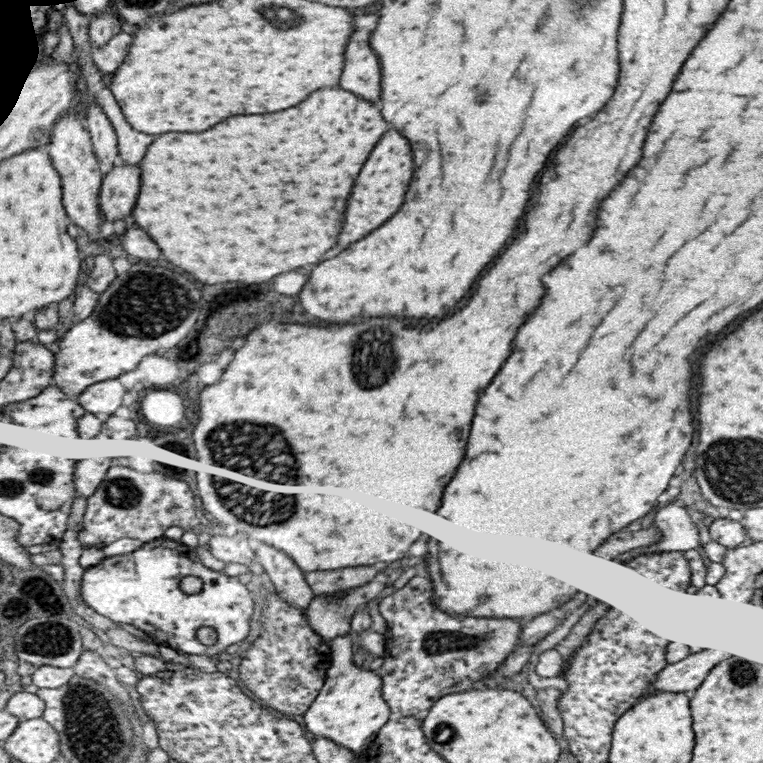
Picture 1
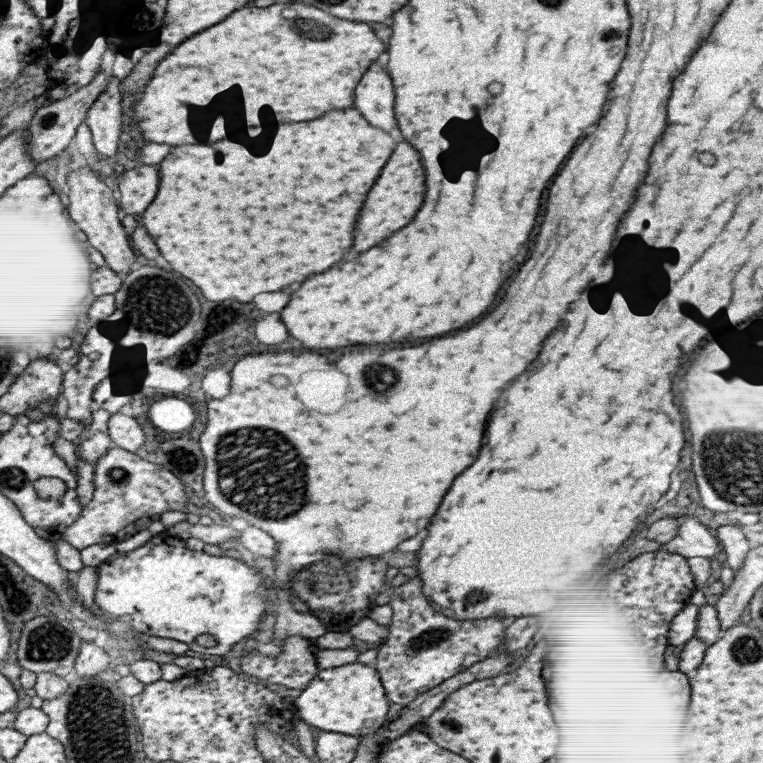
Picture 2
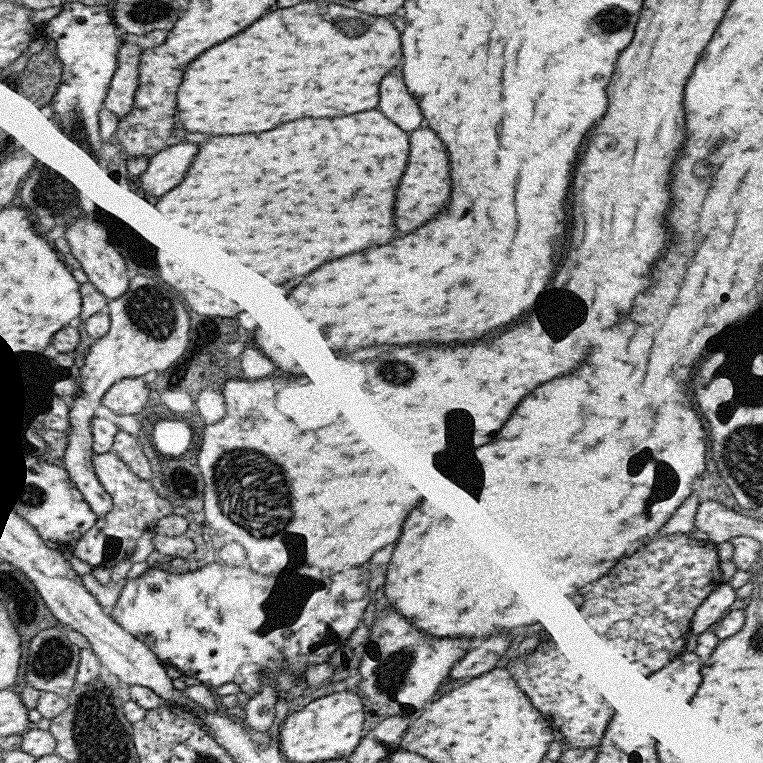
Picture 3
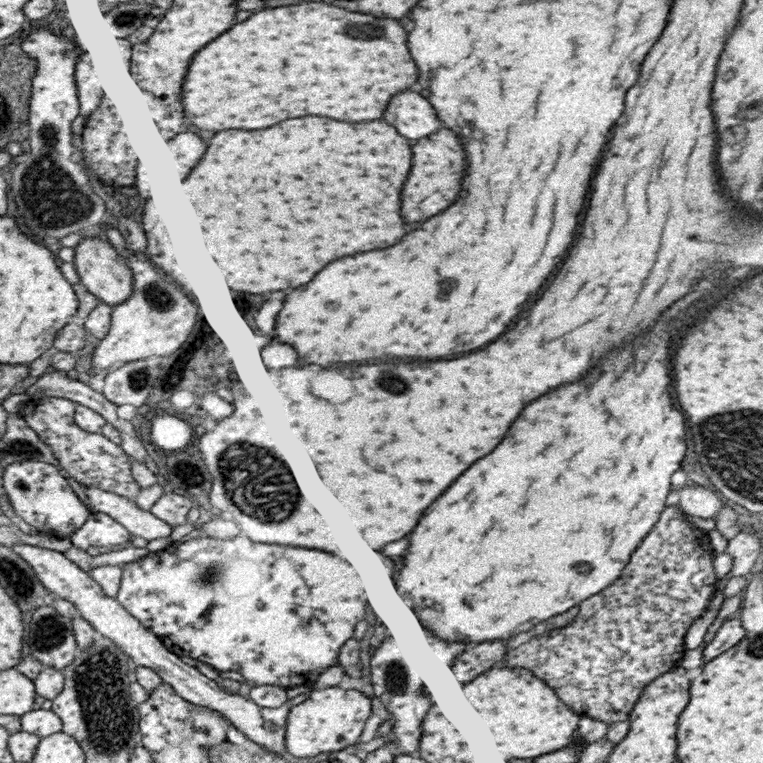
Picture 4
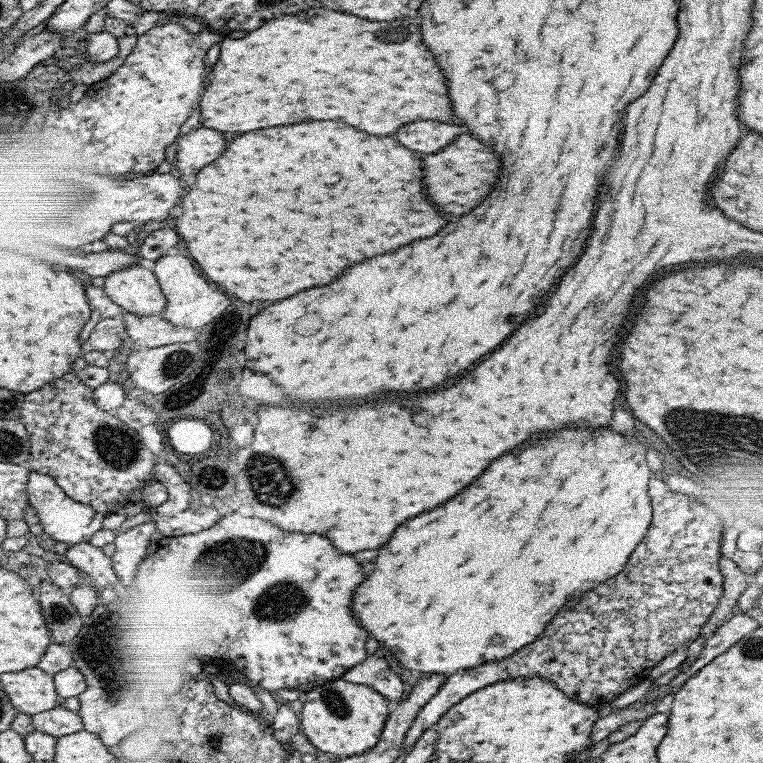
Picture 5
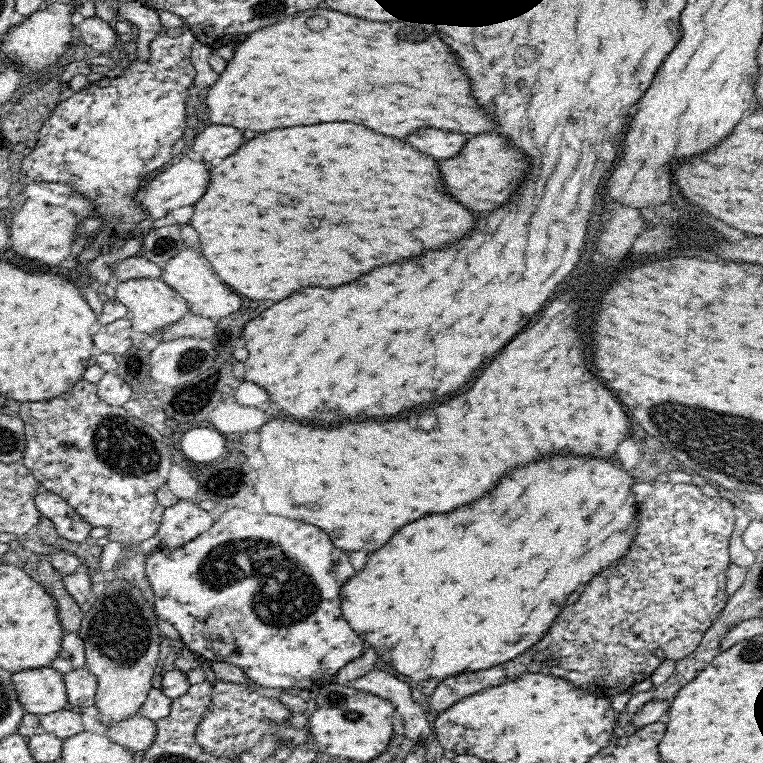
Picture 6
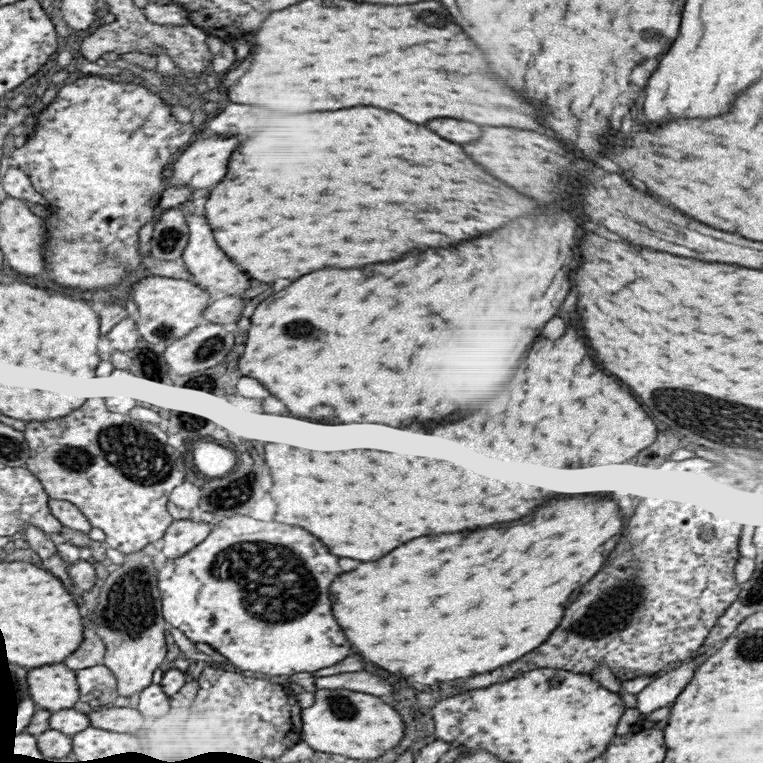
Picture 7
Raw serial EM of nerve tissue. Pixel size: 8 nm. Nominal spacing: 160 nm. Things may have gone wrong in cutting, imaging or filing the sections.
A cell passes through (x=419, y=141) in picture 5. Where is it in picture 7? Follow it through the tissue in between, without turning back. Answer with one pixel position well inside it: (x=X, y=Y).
(x=460, y=132)

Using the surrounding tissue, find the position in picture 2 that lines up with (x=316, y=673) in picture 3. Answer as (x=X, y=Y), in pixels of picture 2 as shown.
(x=335, y=651)

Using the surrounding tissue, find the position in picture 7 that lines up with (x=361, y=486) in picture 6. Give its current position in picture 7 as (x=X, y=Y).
(x=361, y=499)

